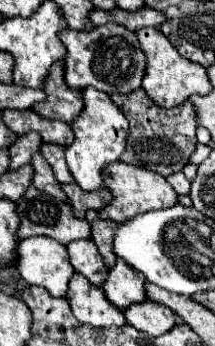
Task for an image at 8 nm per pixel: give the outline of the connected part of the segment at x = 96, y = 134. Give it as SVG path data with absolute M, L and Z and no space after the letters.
M87 87L81 91L83 95L83 111L79 113L79 117L71 123L73 129L73 143L65 147L65 159L69 165L69 171L75 179L75 183L85 189L85 191L93 191L103 187L101 183L101 169L113 161L119 161L121 153L125 151L125 137L129 131L129 123L125 119L125 115L117 109L117 105L113 105L113 101L109 101L109 95L103 91L97 91L93 87Z

